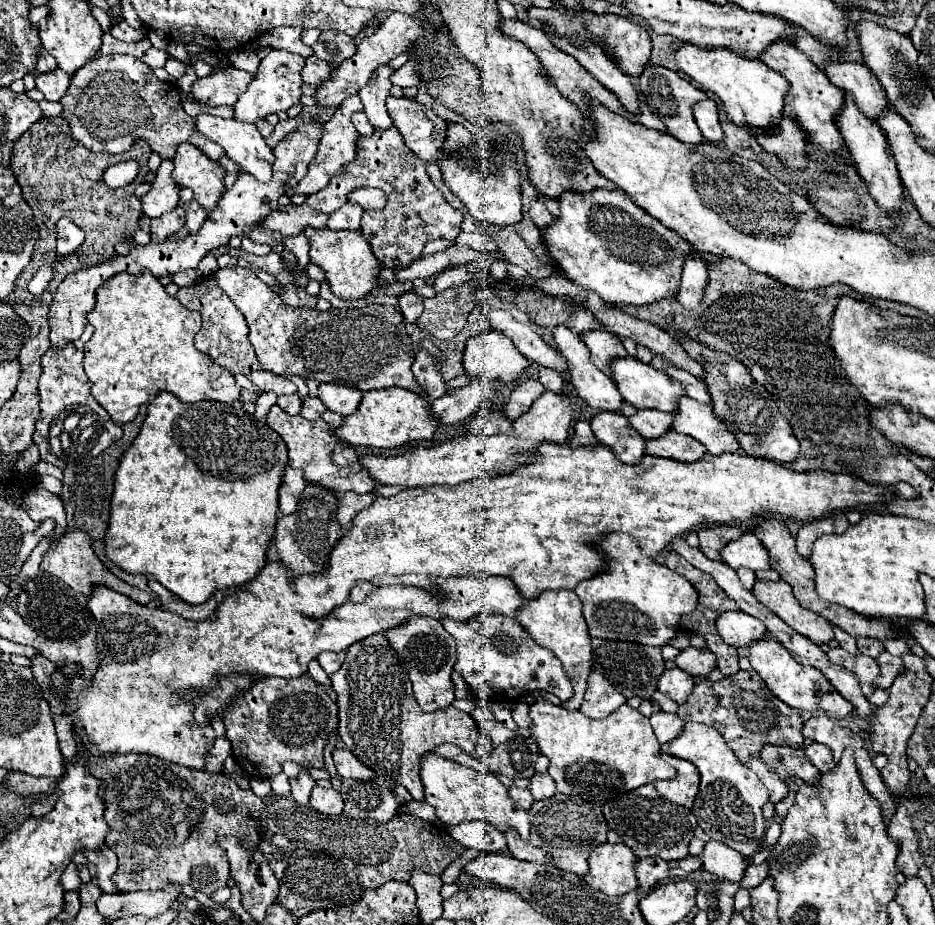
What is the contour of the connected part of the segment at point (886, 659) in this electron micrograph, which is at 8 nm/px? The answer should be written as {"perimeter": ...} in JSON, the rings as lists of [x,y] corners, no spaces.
{"perimeter":[[[885,650],[883,654],[877,656],[877,664],[879,664],[879,670],[881,670],[881,672],[879,672],[879,676],[877,676],[873,688],[891,688],[895,676],[903,670],[901,658],[899,658],[899,656],[893,656],[893,654],[889,654],[889,652]]]}

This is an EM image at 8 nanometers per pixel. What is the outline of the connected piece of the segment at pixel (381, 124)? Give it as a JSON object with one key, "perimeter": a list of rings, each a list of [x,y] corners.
{"perimeter":[[[379,66],[369,84],[365,88],[359,90],[359,98],[363,102],[363,112],[367,114],[369,122],[375,126],[375,128],[381,128],[381,130],[387,130],[393,126],[391,122],[391,116],[387,112],[387,106],[385,106],[385,100],[389,96],[389,88],[391,88],[391,80],[389,76],[393,74],[393,68],[389,66]]]}

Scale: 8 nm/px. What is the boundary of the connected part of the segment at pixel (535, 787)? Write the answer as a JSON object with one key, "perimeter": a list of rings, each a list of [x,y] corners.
{"perimeter":[[[535,774],[531,778],[531,786],[529,786],[531,794],[535,800],[547,800],[551,796],[555,796],[555,782],[551,780],[549,774]]]}

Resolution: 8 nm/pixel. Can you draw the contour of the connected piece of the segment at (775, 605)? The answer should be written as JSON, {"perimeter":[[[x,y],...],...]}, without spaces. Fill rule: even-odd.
{"perimeter":[[[757,578],[753,594],[763,606],[767,606],[785,624],[789,624],[795,632],[809,638],[813,644],[827,644],[829,640],[833,640],[831,622],[827,622],[825,618],[811,610],[801,608],[791,592],[791,586],[785,580],[769,582]]]}

